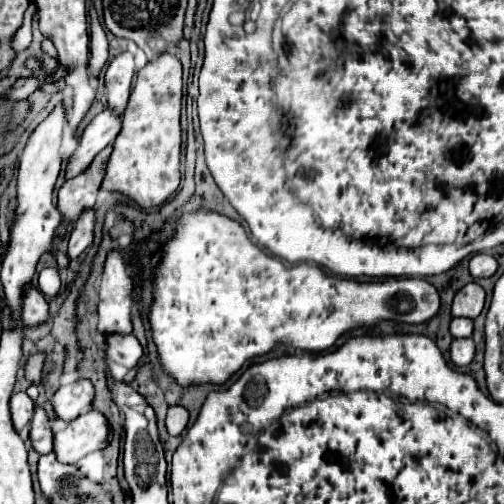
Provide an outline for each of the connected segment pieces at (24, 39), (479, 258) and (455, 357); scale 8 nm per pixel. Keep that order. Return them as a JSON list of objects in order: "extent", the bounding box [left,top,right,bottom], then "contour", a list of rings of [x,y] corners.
[{"extent":[15,5,35,49],"contour":[[[31,5],[29,11],[27,11],[27,17],[25,17],[25,23],[23,23],[23,29],[19,29],[19,37],[15,37],[15,45],[19,45],[19,49],[27,49],[29,43],[31,43],[31,15],[33,15],[35,7]]]},{"extent":[469,253,497,279],"contour":[[[477,253],[469,261],[469,273],[475,279],[479,279],[479,277],[491,277],[495,271],[497,271],[497,261],[495,261],[495,257],[491,257],[487,253]]]},{"extent":[451,338,475,367],"contour":[[[465,338],[463,341],[451,343],[451,361],[457,367],[469,365],[475,356],[475,343],[472,338]]]}]

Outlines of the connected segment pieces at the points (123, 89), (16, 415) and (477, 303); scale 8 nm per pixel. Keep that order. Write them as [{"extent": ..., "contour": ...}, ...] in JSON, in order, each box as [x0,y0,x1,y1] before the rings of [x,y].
[{"extent":[105,51,135,115],"contour":[[[129,51],[117,55],[105,71],[107,107],[117,115],[121,115],[127,107],[133,75],[135,75],[135,65],[133,65],[133,55]]]},{"extent":[9,393,33,433],"contour":[[[13,393],[9,401],[9,411],[11,411],[11,423],[17,433],[31,421],[33,417],[33,399],[27,393]]]},{"extent":[451,283,485,319],"contour":[[[469,283],[463,289],[457,291],[453,305],[451,305],[451,315],[453,317],[467,317],[475,319],[485,305],[485,291],[477,283]]]}]

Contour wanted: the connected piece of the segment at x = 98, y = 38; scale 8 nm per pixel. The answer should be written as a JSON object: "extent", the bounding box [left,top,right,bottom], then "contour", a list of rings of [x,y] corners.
{"extent":[89,7,107,77],"contour":[[[91,7],[89,11],[91,17],[91,59],[89,59],[89,75],[97,77],[97,73],[101,71],[101,67],[107,61],[107,37],[105,31],[101,29],[101,25],[97,23],[97,15],[95,9]]]}

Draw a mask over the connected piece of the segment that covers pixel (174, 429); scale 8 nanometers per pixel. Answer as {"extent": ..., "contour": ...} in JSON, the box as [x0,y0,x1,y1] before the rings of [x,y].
{"extent":[165,405,189,435],"contour":[[[175,405],[175,407],[169,407],[167,411],[167,419],[165,419],[165,427],[167,427],[167,433],[169,435],[181,435],[183,429],[187,427],[187,421],[189,421],[189,413],[187,409]]]}

